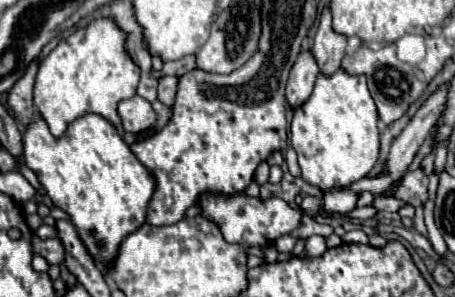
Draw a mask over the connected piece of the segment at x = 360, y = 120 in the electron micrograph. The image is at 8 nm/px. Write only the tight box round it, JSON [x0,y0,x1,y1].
[290,69,380,191]

